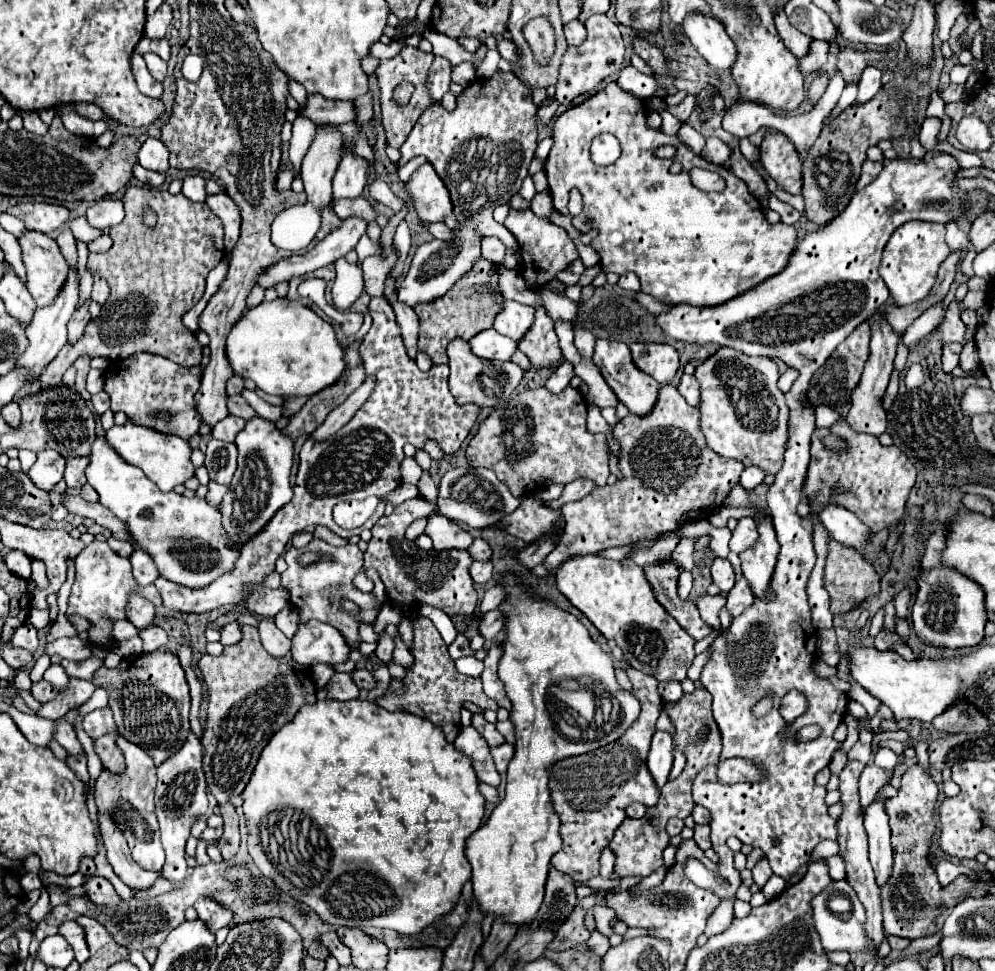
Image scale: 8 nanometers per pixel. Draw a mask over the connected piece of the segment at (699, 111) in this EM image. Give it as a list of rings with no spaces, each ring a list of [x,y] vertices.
[[[706,86],[696,94],[696,108],[686,120],[694,130],[698,130],[704,138],[716,136],[726,142],[730,148],[738,148],[738,138],[728,134],[720,124],[724,116],[724,98],[714,86]]]

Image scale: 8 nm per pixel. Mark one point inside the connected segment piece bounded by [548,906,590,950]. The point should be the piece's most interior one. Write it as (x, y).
(574, 932)

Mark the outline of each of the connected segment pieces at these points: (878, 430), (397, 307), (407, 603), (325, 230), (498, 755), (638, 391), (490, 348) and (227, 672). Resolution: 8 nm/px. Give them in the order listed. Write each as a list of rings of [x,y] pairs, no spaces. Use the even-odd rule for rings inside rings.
[[[876,308],[870,316],[868,316],[868,324],[870,324],[870,330],[872,330],[872,342],[870,342],[870,360],[866,362],[866,368],[864,368],[864,374],[862,374],[862,380],[860,380],[860,386],[854,390],[854,396],[852,396],[852,408],[846,416],[846,422],[856,430],[856,432],[866,432],[866,434],[872,434],[872,436],[880,436],[886,432],[886,412],[880,404],[880,398],[884,396],[886,392],[886,386],[888,386],[888,380],[890,380],[890,374],[894,370],[894,356],[896,356],[896,348],[898,348],[898,340],[900,340],[900,334],[894,332],[894,328],[886,322],[886,314],[882,308]]]
[[[398,300],[392,302],[392,308],[396,312],[396,322],[402,330],[406,352],[408,352],[410,360],[416,360],[416,352],[418,352],[418,316],[410,306],[406,306]]]
[[[414,498],[406,504],[400,504],[394,508],[390,516],[380,518],[372,528],[372,538],[368,542],[366,550],[366,566],[376,568],[384,586],[386,596],[390,602],[400,608],[402,612],[414,608],[418,602],[430,604],[434,608],[440,608],[448,616],[454,614],[474,614],[478,596],[472,586],[472,578],[468,574],[468,568],[472,564],[472,556],[468,550],[446,550],[446,552],[424,552],[414,542],[404,538],[406,526],[414,522],[418,516],[428,516],[436,506],[428,504],[426,500]]]
[[[328,206],[328,208],[322,208],[322,226],[320,226],[320,232],[318,232],[318,238],[322,240],[322,236],[330,234],[342,220],[338,216],[334,216],[334,210]]]
[[[502,744],[502,746],[498,746],[498,748],[492,748],[490,752],[492,752],[494,764],[496,764],[496,768],[498,768],[500,776],[504,778],[504,776],[506,776],[508,762],[510,762],[510,760],[512,760],[512,756],[514,756],[514,746],[512,746],[512,744]]]
[[[596,340],[596,350],[594,350],[594,364],[600,368],[606,384],[612,388],[612,392],[616,394],[618,402],[622,402],[630,414],[634,416],[648,416],[658,400],[658,382],[650,380],[650,376],[646,376],[644,372],[638,372],[638,368],[634,368],[630,350],[624,342],[618,340]]]
[[[494,328],[480,332],[468,344],[478,358],[482,358],[482,360],[500,360],[500,362],[510,360],[510,356],[518,348],[518,344],[514,344],[514,340],[494,332]]]
[[[242,626],[242,642],[226,646],[222,654],[204,654],[198,668],[208,684],[208,722],[202,736],[204,758],[202,768],[206,782],[218,806],[222,808],[224,834],[218,840],[224,860],[232,860],[240,846],[238,814],[230,802],[230,796],[242,794],[260,752],[270,738],[288,724],[304,704],[314,704],[314,682],[308,668],[294,668],[292,656],[270,656],[258,636],[258,628]]]

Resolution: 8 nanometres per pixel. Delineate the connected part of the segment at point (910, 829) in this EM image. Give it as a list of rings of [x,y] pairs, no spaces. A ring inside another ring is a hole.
[[[910,766],[904,776],[902,776],[902,784],[900,790],[894,798],[886,800],[886,814],[892,820],[892,848],[894,848],[894,872],[888,880],[886,886],[880,888],[880,896],[882,896],[882,904],[884,904],[884,930],[892,936],[900,936],[900,938],[908,938],[908,940],[916,940],[922,938],[926,934],[934,932],[934,920],[938,916],[938,906],[944,902],[946,908],[952,908],[956,904],[956,900],[964,894],[970,892],[978,880],[968,880],[966,876],[958,876],[948,888],[940,888],[936,872],[930,868],[928,856],[930,856],[930,844],[932,844],[932,836],[936,834],[936,822],[934,822],[934,814],[936,814],[936,802],[938,802],[938,786],[934,784],[934,780],[930,778],[930,774],[922,768],[922,766]]]

